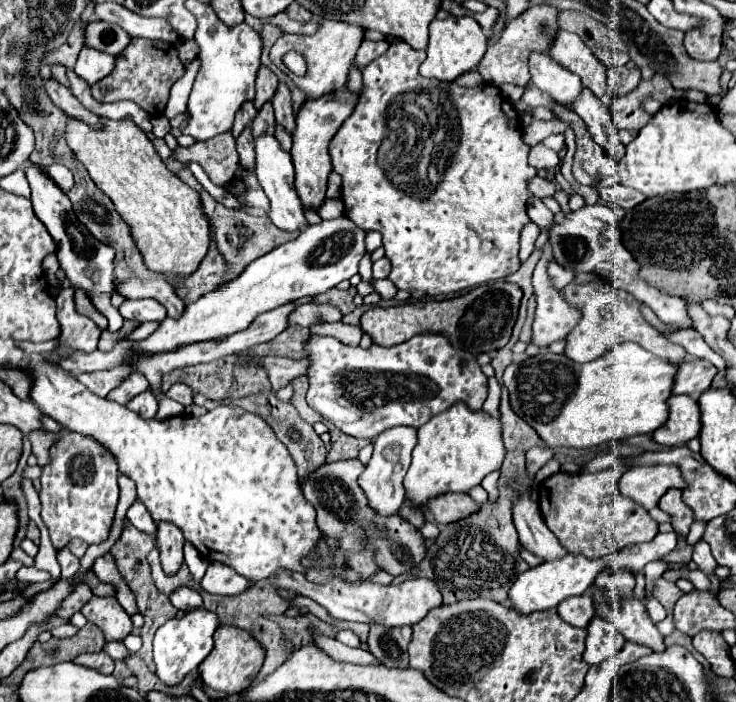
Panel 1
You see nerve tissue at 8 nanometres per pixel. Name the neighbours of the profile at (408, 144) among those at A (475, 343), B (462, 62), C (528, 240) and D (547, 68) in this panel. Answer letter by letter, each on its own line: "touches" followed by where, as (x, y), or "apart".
A: touches (485, 282)
B: touches (430, 77)
C: touches (518, 243)
D: apart

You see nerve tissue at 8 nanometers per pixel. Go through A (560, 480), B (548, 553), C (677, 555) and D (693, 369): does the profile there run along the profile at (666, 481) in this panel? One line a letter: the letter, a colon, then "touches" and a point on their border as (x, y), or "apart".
A: touches (627, 495)
B: apart
C: apart
D: apart

